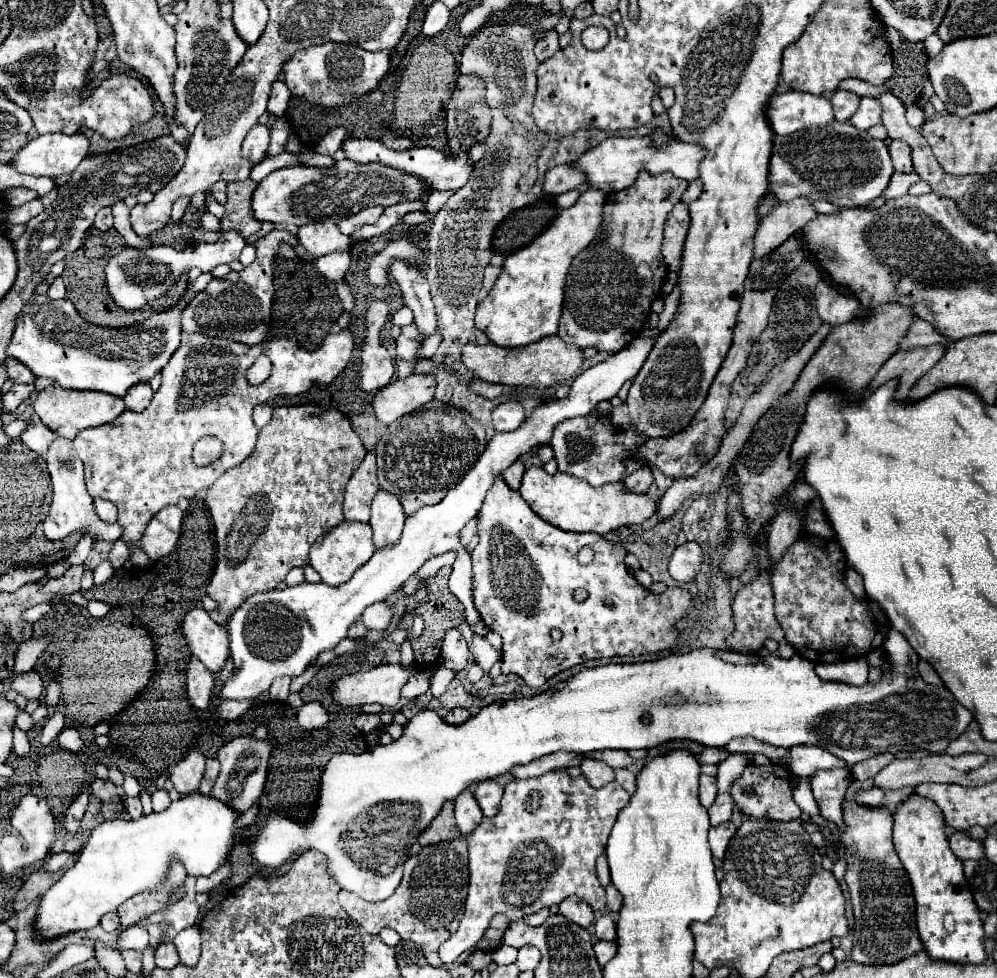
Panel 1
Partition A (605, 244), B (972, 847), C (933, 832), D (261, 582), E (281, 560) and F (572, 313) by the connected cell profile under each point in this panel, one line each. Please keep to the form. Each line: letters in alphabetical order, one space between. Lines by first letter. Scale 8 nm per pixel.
A F
B
C
D E

